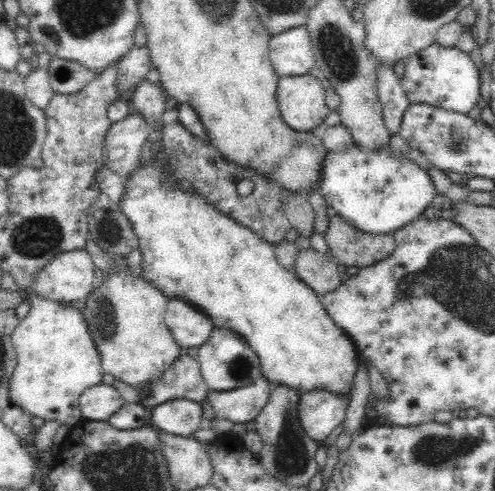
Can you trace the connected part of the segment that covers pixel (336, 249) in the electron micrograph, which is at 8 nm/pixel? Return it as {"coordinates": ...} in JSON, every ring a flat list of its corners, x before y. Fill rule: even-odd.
{"coordinates":[[331,213,330,218,323,232,326,244,328,246,331,258,338,264,344,267,349,266,366,266,370,265,385,256,388,256,395,247,395,242,391,233,372,235,366,232,357,230,348,224,340,215]]}

